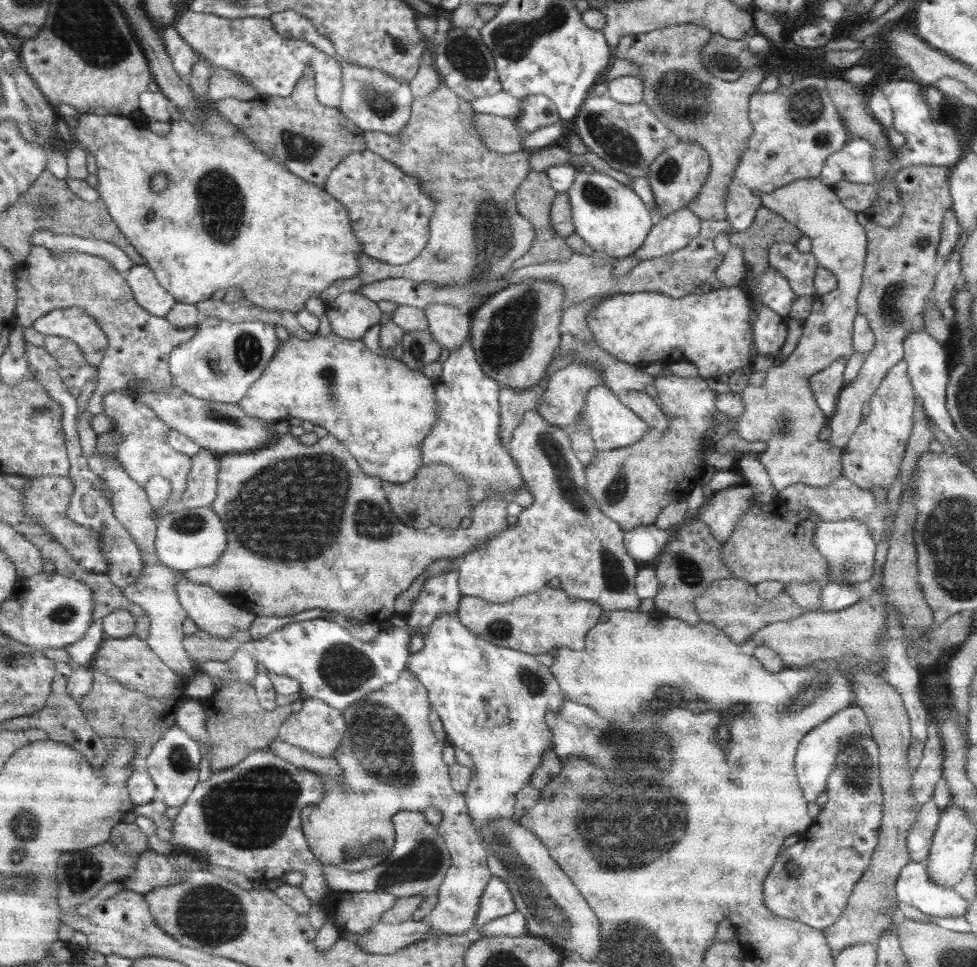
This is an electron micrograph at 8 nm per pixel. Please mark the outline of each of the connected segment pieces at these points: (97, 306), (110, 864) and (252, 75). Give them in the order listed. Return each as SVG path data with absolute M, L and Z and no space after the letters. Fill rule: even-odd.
M32 246L31 251L28 253L28 257L26 258L26 260L24 260L24 262L18 264L15 272L16 272L16 281L14 281L14 288L16 288L16 309L15 309L15 315L16 315L15 324L16 324L16 326L22 326L24 328L32 327L32 324L37 320L37 318L40 318L41 316L44 316L45 314L48 314L48 312L50 312L51 310L80 308L85 313L88 313L91 317L94 317L94 320L96 320L96 322L98 322L98 324L100 324L100 330L102 330L102 332L104 332L104 334L106 334L106 340L108 340L108 348L104 351L103 359L101 360L101 363L97 366L98 385L96 385L96 389L94 389L94 394L92 394L92 396L90 396L90 400L88 402L87 410L84 411L84 413L82 413L82 415L80 415L80 414L77 415L77 417L80 416L80 418L77 419L76 423L75 423L75 427L76 427L76 430L77 430L77 433L78 433L78 436L79 436L79 441L80 441L81 449L83 450L83 453L87 457L93 456L95 454L95 450L96 450L97 434L96 434L96 432L94 432L91 429L91 418L96 416L98 413L103 412L103 410L104 410L104 396L108 396L108 392L112 392L112 390L118 390L118 391L121 392L123 388L134 388L134 387L140 386L140 385L150 385L151 387L155 388L154 390L156 390L156 392L158 392L158 390L170 390L169 388L172 387L172 384L173 384L173 378L172 378L172 375L170 374L170 371L169 371L169 356L170 356L170 353L179 344L182 344L184 342L188 342L189 339L192 339L192 335L194 335L194 331L196 331L196 326L188 326L188 328L182 328L182 330L176 330L176 328L174 328L174 326L172 326L172 324L170 324L170 322L168 322L168 320L166 320L166 317L157 317L157 316L154 316L153 314L150 314L147 310L144 310L144 308L142 308L142 306L139 306L136 303L136 300L133 298L133 293L131 292L131 289L129 288L128 282L126 282L126 280L124 280L123 275L119 271L116 271L115 268L112 267L112 263L104 261L104 259L102 259L102 258L92 256L91 254L84 254L83 252L77 252L77 250L73 250L73 252L69 252L69 250L67 250L67 252L65 252L65 254L63 254L62 257L56 257L55 254L52 254L45 246Z
M130 819L112 827L111 835L102 844L81 850L63 852L59 856L56 869L56 883L59 893L57 903L64 911L78 912L78 908L94 898L109 883L120 883L128 878L135 869L135 862L140 855L151 849L148 836Z
M185 9L173 23L178 34L194 49L196 55L213 68L237 72L251 82L261 97L287 97L292 94L306 66L314 70L317 101L339 108L342 92L342 67L332 56L313 44L278 34L269 17L224 18Z

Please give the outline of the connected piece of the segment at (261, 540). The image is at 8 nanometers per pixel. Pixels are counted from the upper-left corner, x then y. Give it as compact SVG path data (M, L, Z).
M277 420L272 423L271 427L273 428L273 439L262 448L247 453L226 453L218 456L218 490L210 507L223 522L226 537L228 537L227 549L214 564L185 571L188 580L209 586L236 604L247 607L256 616L292 616L303 610L322 608L380 626L382 621L388 621L395 614L396 597L403 593L412 584L412 581L426 571L434 561L440 559L448 560L448 562L456 561L474 549L481 549L481 546L486 544L490 538L494 538L496 534L504 532L503 530L509 527L506 519L506 506L509 502L504 497L495 497L494 495L479 502L474 509L472 524L468 528L453 529L436 525L430 525L428 528L406 526L401 520L398 520L397 514L392 512L381 484L381 478L368 476L361 469L352 453L336 437L329 434L308 446L292 435L288 420Z

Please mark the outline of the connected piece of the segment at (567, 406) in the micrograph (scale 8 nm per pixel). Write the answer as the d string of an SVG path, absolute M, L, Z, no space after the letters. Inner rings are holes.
M581 360L570 362L549 376L546 383L546 394L544 398L540 398L536 410L546 422L568 429L576 422L579 412L584 407L588 389L599 384L601 384L601 372L595 366L591 366L589 362L581 362Z

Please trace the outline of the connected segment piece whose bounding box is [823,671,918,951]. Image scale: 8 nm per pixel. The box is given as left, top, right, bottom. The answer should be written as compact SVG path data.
M858 671L849 679L855 690L854 704L867 716L869 735L877 743L884 816L879 828L879 841L868 870L854 886L840 918L823 930L834 951L842 950L851 944L870 943L876 946L883 930L887 930L893 924L893 919L897 918L900 910L891 900L897 900L895 885L898 874L911 861L907 836L918 815L918 805L912 798L912 771L907 760L910 742L913 740L911 724L900 694L886 679L874 673Z

